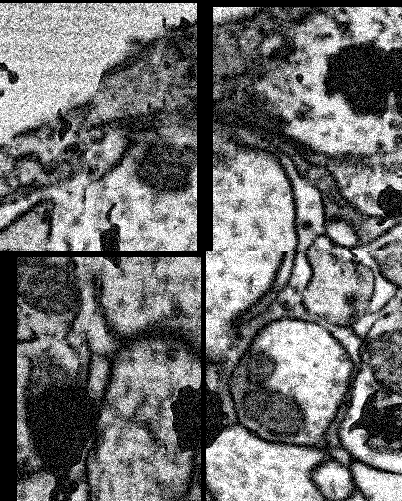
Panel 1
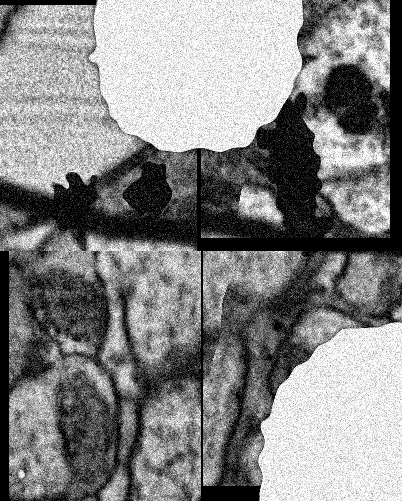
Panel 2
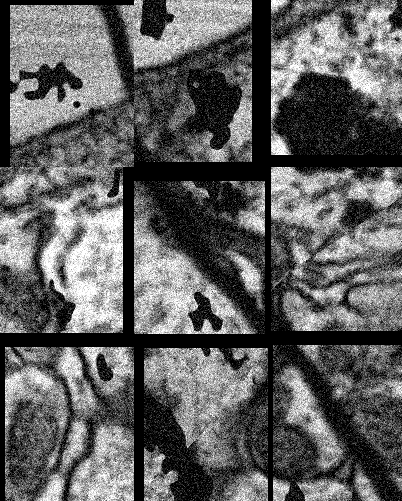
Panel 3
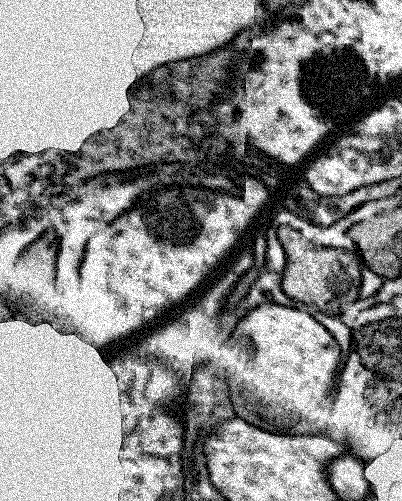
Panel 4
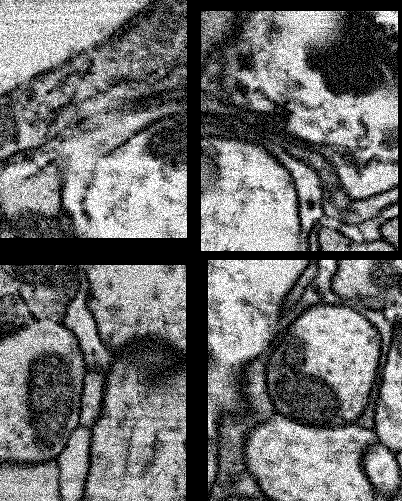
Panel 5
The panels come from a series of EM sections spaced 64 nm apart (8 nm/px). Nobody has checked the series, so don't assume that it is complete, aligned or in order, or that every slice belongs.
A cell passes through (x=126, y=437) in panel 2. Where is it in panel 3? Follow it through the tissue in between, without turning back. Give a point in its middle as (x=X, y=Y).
(x=76, y=447)

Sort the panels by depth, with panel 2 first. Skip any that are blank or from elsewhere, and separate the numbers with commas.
2, 1, 4, 5, 3

